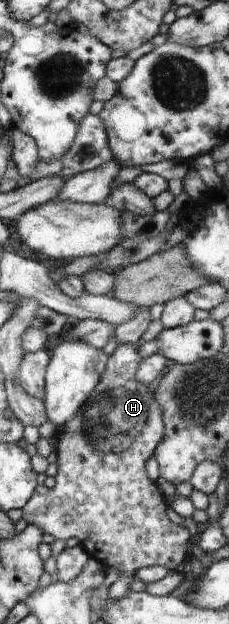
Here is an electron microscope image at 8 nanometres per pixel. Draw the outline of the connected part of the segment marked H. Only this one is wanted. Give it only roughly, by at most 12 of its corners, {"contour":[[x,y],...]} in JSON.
{"contour":[[118,345],[59,428],[27,524],[121,574],[181,570],[188,529],[146,474],[166,429]]}

